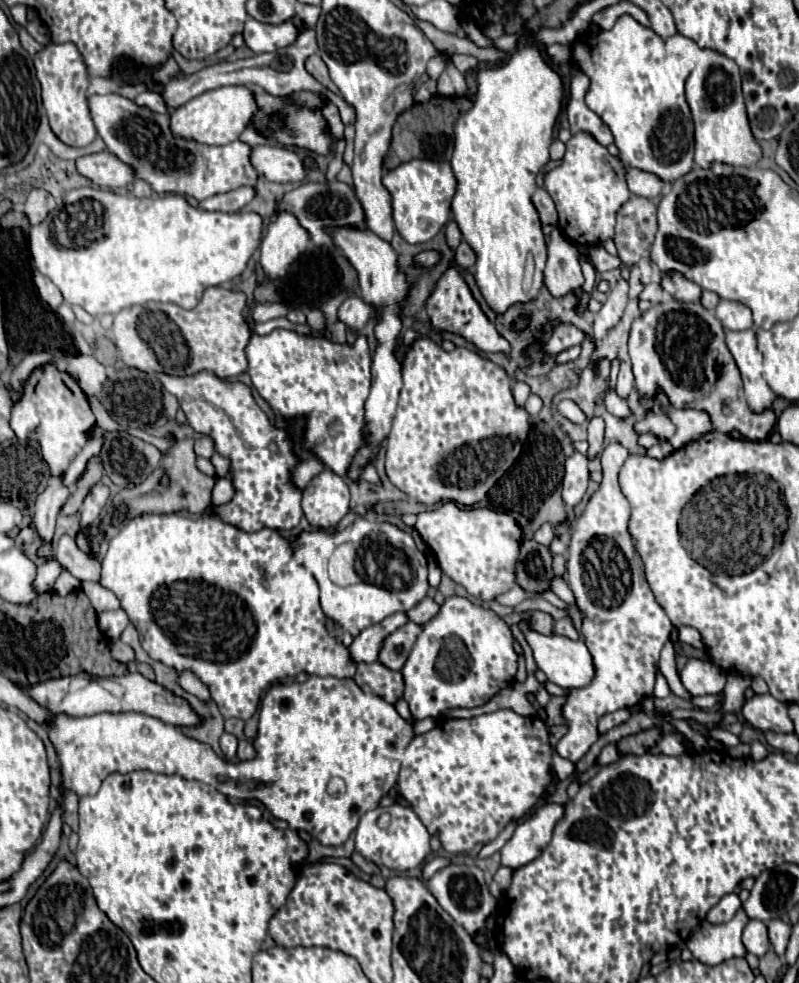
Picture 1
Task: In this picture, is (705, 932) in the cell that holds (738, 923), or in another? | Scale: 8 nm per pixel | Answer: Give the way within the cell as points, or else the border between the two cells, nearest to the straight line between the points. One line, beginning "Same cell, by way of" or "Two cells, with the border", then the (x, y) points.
Same cell, by way of (721, 930)

